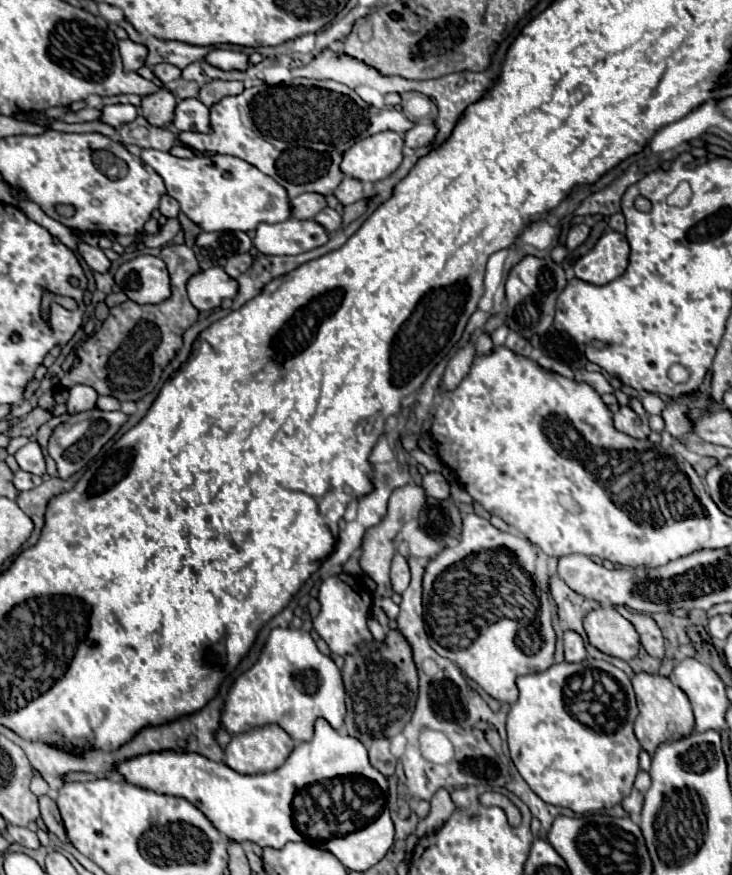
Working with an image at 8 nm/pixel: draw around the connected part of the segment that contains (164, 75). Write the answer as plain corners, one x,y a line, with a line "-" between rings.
159,64
159,66
155,66
153,72
155,72
155,76
157,76
163,84
167,84
167,82
171,82
171,80
177,80
177,78
181,76
181,70
179,70
179,68
175,68
175,66
167,66
167,64

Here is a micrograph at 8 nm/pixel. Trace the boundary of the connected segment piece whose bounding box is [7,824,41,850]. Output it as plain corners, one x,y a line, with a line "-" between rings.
7,824
7,834
21,846
25,848
39,848
39,838
35,832
31,832
29,828
21,828
21,826
13,826
13,824

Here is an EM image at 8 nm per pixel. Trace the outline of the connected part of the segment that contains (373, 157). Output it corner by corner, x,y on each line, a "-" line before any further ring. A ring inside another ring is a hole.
391,130
355,142
343,156
341,170
361,182
377,182
393,174
403,160
403,136

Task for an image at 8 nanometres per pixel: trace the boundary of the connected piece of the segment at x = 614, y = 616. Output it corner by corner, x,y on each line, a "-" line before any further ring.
601,606
585,616
585,632
589,642
601,652
631,660
637,656
641,642
635,626
623,618
613,606

